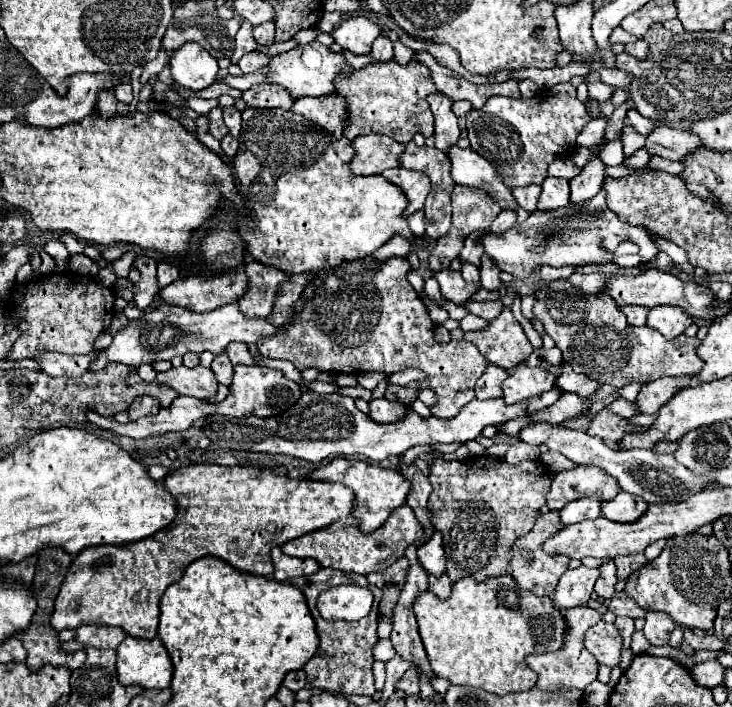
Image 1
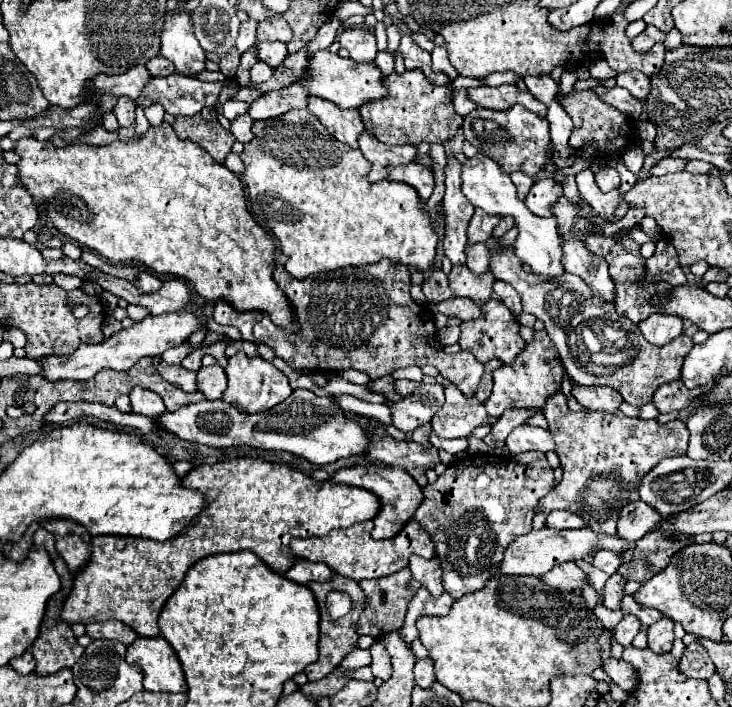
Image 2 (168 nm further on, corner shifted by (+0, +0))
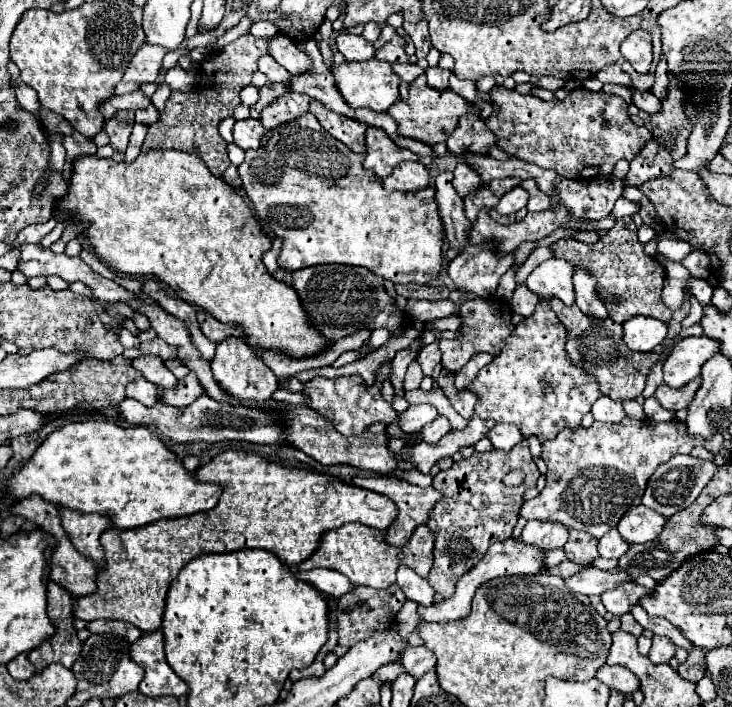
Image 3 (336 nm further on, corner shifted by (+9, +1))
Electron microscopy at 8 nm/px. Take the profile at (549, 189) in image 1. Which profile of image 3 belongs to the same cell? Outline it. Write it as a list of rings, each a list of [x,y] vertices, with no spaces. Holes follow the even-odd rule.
[[[516,186],[516,188],[512,188],[510,192],[506,192],[506,194],[500,198],[496,210],[498,210],[500,214],[516,214],[518,210],[526,208],[528,196],[530,196],[530,194],[528,194],[522,186]]]

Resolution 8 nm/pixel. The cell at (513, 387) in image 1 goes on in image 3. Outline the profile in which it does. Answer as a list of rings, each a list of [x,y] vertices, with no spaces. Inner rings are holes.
[[[546,302],[536,306],[530,318],[524,318],[506,340],[500,356],[484,366],[470,392],[478,396],[476,416],[494,422],[512,422],[528,438],[536,434],[540,442],[552,440],[562,428],[576,428],[590,406],[602,396],[594,376],[570,364],[564,350],[566,330]]]

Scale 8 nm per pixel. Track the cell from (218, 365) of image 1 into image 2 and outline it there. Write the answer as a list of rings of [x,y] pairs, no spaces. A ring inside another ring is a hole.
[[[217,363],[211,367],[201,367],[197,371],[197,391],[205,395],[205,399],[215,401],[223,395],[223,389],[227,387],[227,377],[223,377],[223,367]]]

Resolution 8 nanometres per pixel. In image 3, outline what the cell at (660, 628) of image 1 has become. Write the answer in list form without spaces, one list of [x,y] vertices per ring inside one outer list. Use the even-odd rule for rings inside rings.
[[[654,636],[648,658],[650,658],[654,664],[668,662],[668,660],[674,656],[674,650],[676,650],[676,646],[670,644],[670,640],[666,640],[666,636]]]

